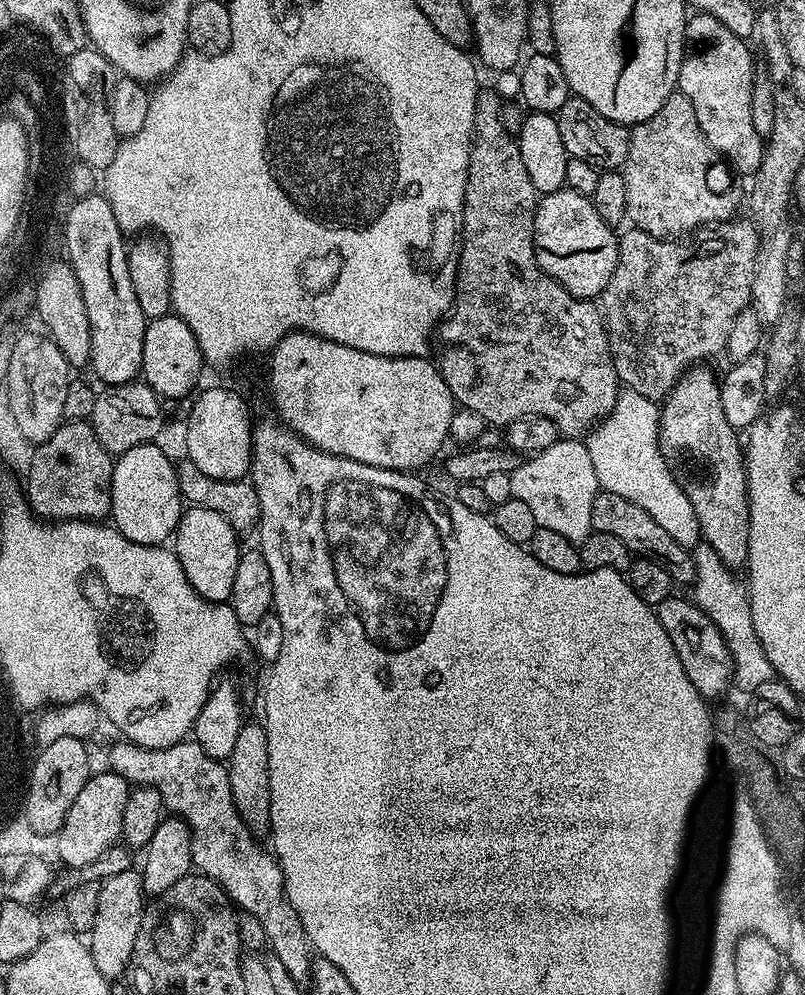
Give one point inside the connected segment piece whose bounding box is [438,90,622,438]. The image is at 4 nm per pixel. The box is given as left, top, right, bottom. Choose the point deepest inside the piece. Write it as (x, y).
(519, 345)

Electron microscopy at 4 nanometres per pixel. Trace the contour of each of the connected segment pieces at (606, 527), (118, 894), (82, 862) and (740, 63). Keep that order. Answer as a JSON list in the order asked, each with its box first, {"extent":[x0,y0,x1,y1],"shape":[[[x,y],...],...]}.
[{"extent":[592,490,696,586],"shape":[[[601,490],[594,498],[592,527],[598,532],[614,534],[622,542],[626,542],[626,546],[634,554],[661,564],[677,585],[688,586],[695,580],[696,571],[691,551],[678,546],[678,542],[674,542],[674,538],[670,538],[670,534],[666,534],[666,530],[662,530],[662,526],[658,526],[658,522],[654,522],[654,518],[646,514],[646,510],[642,510],[642,506],[634,506],[634,502],[626,502],[626,498],[618,498],[618,494]]]},{"extent":[87,870,146,978],"shape":[[[131,870],[115,874],[100,884],[98,894],[98,914],[94,914],[94,926],[87,946],[93,954],[94,963],[104,976],[120,978],[129,971],[132,955],[138,947],[136,940],[142,933],[144,913],[146,911],[146,893],[144,878],[139,871]]]},{"extent":[56,771,130,869],"shape":[[[103,771],[89,776],[86,786],[82,786],[82,791],[78,793],[74,806],[70,806],[70,814],[66,814],[66,822],[56,837],[58,860],[68,864],[69,869],[84,867],[102,858],[121,839],[122,818],[130,785],[120,777],[119,771]]]},{"extent":[678,14,765,174],"shape":[[[699,14],[689,15],[684,38],[686,51],[680,67],[678,91],[690,98],[691,104],[694,105],[694,114],[698,114],[698,126],[702,126],[702,134],[708,139],[710,146],[719,150],[737,173],[754,174],[760,169],[765,141],[758,134],[758,130],[754,130],[750,118],[750,98],[754,87],[751,50],[744,45],[747,43],[741,37],[730,34],[730,30],[726,30],[726,26],[718,22],[718,18]]]}]

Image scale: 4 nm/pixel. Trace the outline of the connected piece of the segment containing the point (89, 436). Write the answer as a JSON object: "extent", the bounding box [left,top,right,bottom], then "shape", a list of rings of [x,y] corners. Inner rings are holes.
{"extent":[28,420,113,522],"shape":[[[83,420],[61,423],[60,429],[52,437],[37,446],[34,462],[31,463],[31,487],[28,489],[28,502],[32,511],[48,522],[103,521],[112,510],[113,463],[113,453],[105,450],[102,442],[98,442],[91,423]]]}

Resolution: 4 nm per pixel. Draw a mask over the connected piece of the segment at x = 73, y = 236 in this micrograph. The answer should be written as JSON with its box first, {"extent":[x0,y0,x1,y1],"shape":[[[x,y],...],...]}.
{"extent":[65,195,146,385],"shape":[[[103,195],[84,196],[75,203],[74,210],[70,211],[66,220],[65,249],[74,274],[78,278],[78,286],[82,286],[82,302],[86,302],[92,355],[90,369],[92,368],[93,374],[101,380],[101,385],[130,384],[142,372],[142,342],[146,321],[142,314],[142,306],[138,306],[138,298],[134,295],[134,282],[130,282],[129,245],[124,244],[125,233],[120,231],[114,218],[114,210],[110,210],[110,202]]]}

